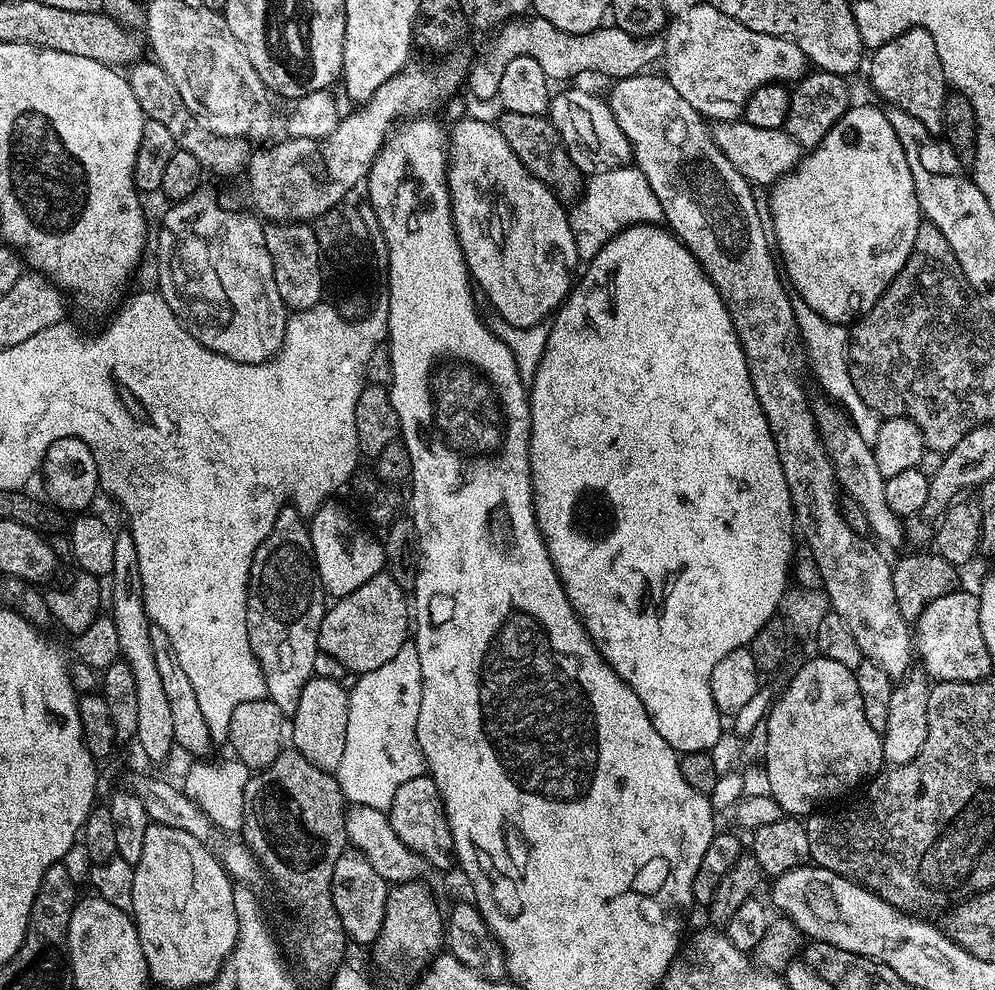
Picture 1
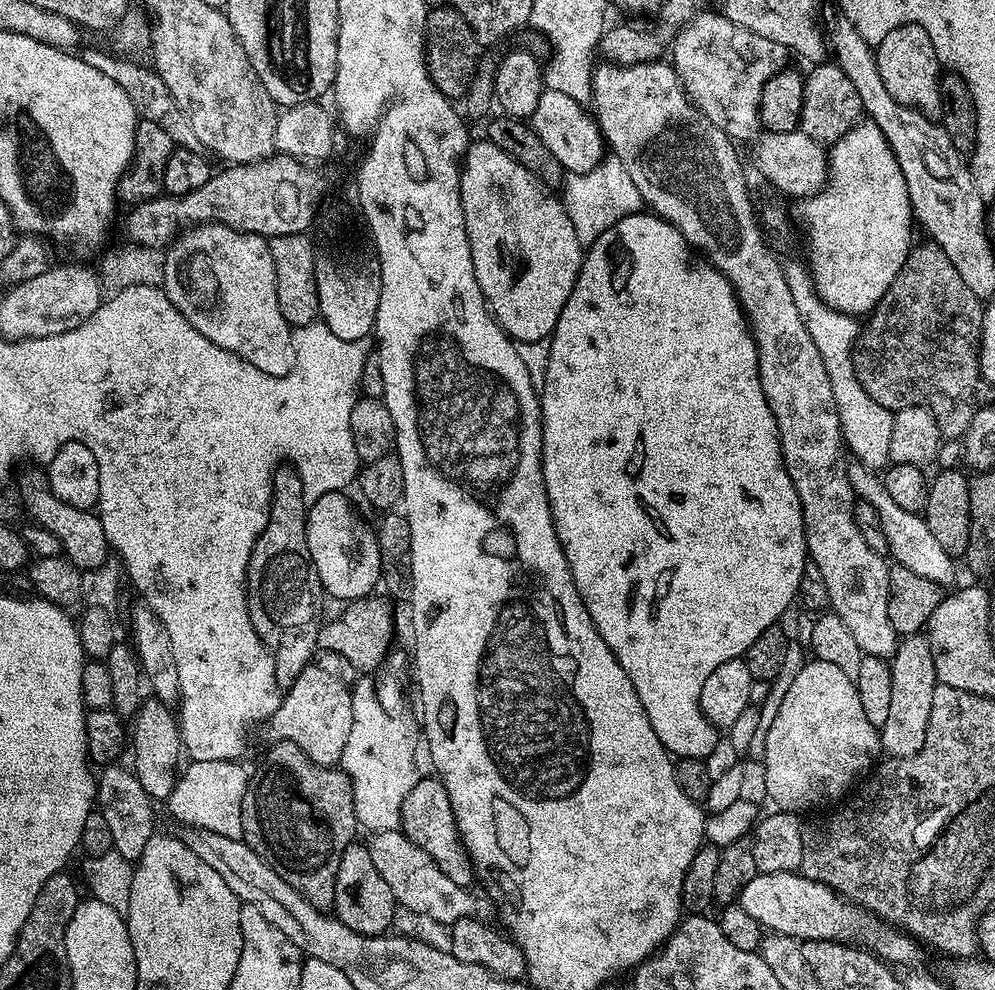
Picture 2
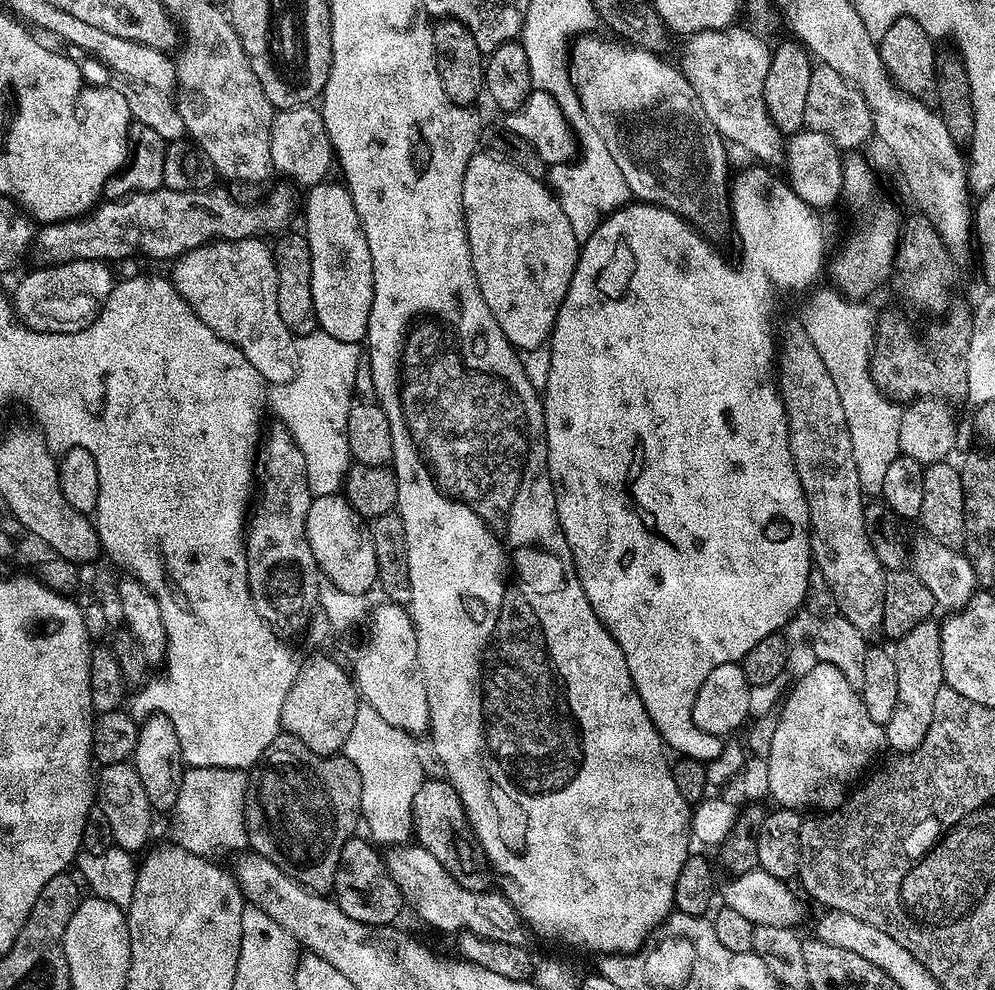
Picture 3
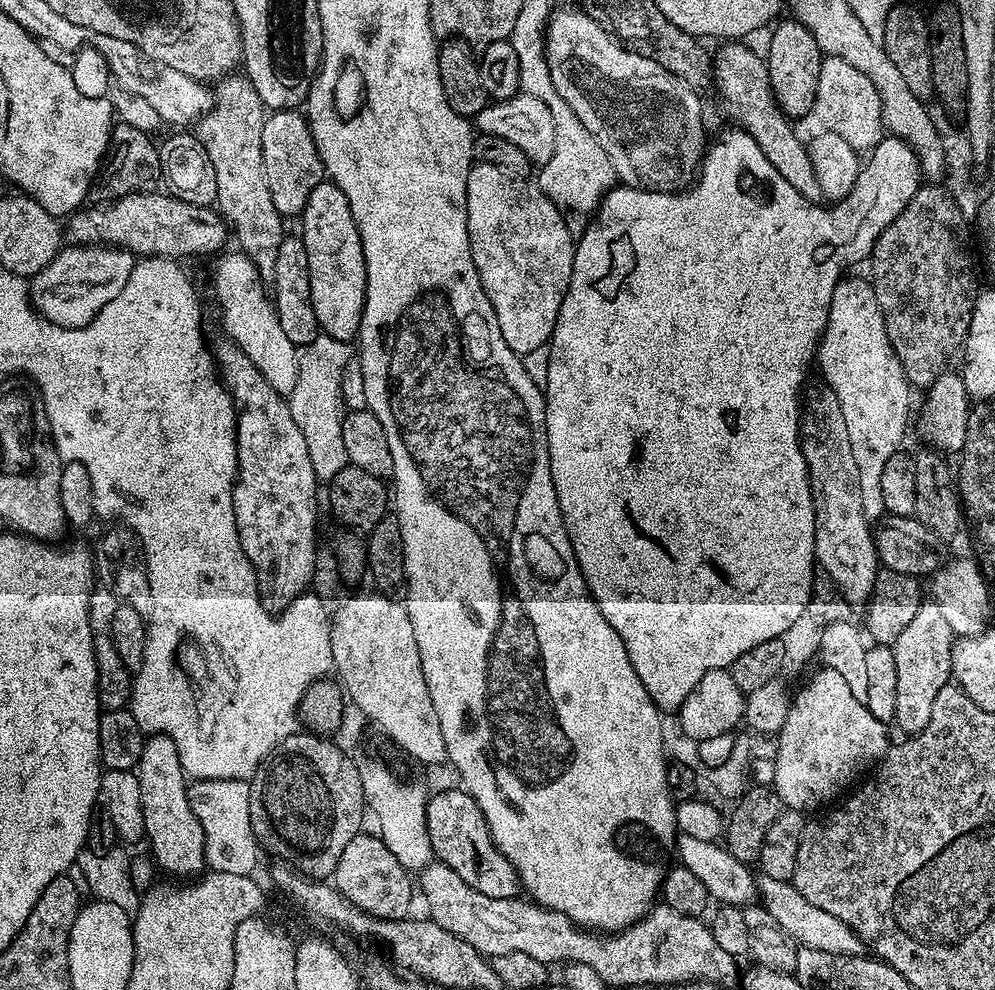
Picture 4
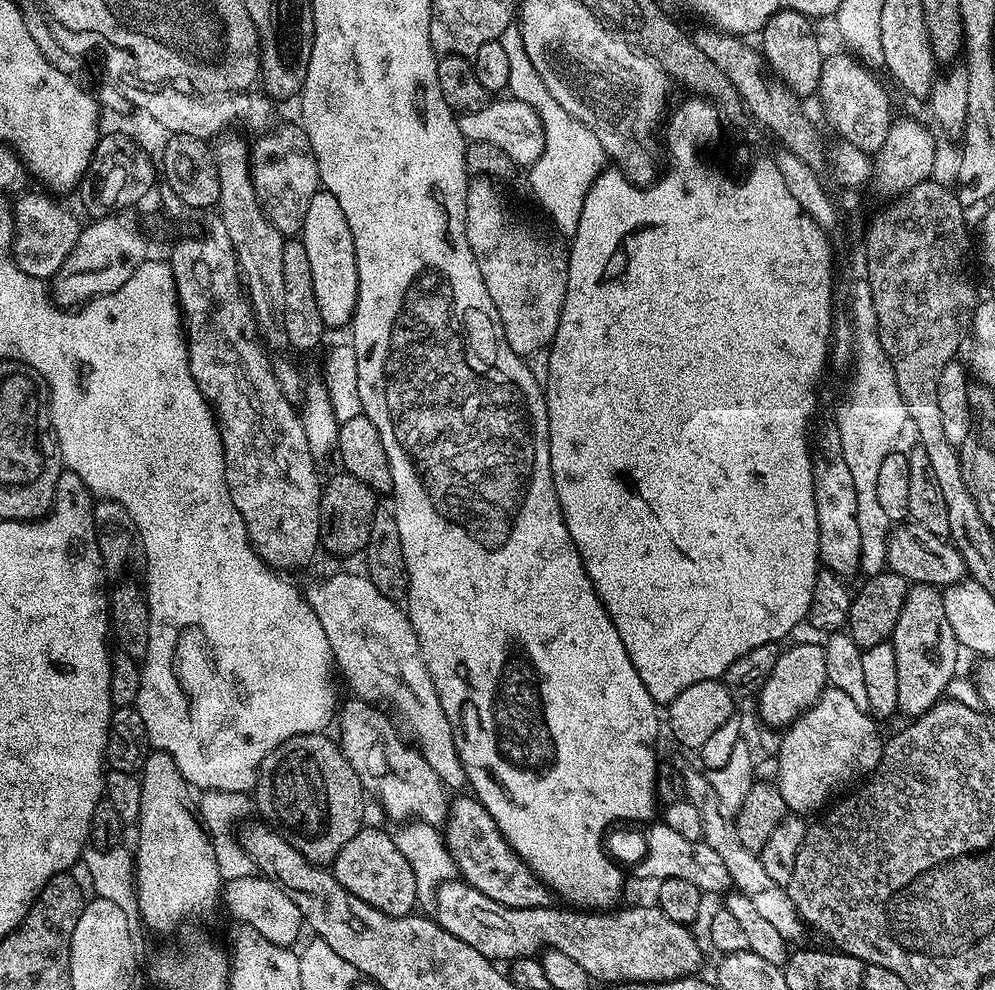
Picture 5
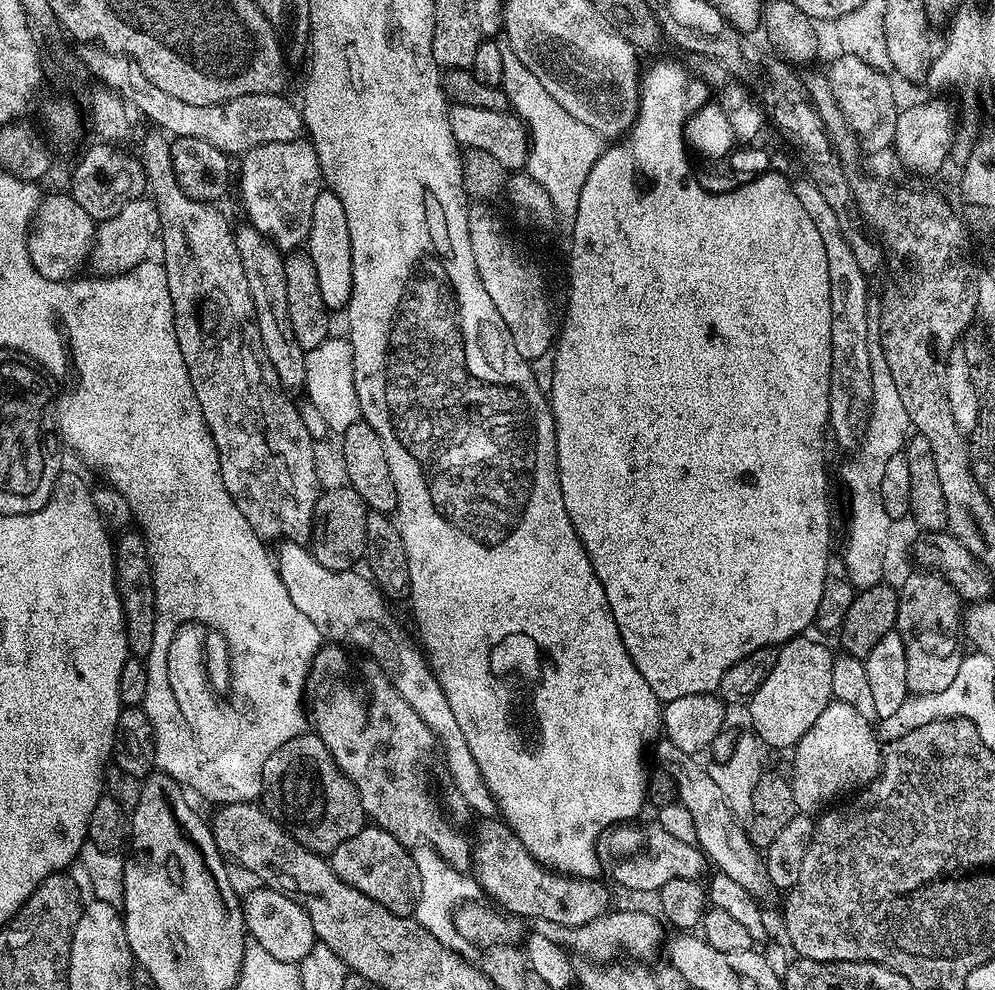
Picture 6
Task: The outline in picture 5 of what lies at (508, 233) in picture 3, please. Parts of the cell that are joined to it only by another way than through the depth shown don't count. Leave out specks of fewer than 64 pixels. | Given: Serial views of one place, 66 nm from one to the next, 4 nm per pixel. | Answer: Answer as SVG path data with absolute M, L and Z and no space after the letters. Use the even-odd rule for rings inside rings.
M488 178L469 179L466 194L466 242L470 242L474 262L478 262L478 270L482 270L482 282L486 282L486 290L490 298L494 298L494 306L498 310L498 318L502 318L502 330L506 334L506 342L510 342L510 350L527 358L538 350L548 348L558 330L568 285L568 254L554 241L544 236L535 236L528 228L520 228L511 210L504 205L503 194L492 184L495 183Z

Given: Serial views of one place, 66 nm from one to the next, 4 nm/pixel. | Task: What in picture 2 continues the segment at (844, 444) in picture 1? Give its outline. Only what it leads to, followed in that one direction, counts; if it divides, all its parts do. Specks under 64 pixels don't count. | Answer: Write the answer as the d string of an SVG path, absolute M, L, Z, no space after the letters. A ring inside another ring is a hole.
M849 463L848 477L852 483L852 491L857 497L876 510L882 526L882 534L886 534L891 559L901 568L914 570L914 574L922 574L930 578L930 582L947 586L956 576L956 568L952 565L955 564L954 557L946 554L946 550L942 550L940 543L934 539L934 534L930 534L928 523L924 521L923 515L920 512L902 510L902 506L894 506L894 498L886 494L883 479L875 471L865 468L863 464Z

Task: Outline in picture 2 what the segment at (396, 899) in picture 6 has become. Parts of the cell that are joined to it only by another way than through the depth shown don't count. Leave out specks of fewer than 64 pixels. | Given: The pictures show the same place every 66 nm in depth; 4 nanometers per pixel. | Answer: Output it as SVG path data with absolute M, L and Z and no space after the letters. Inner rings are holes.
M353 842L342 850L342 862L338 862L338 874L334 882L334 915L350 930L367 936L383 936L389 931L392 919L398 913L394 894L386 878L378 874L374 862L370 859L367 843Z

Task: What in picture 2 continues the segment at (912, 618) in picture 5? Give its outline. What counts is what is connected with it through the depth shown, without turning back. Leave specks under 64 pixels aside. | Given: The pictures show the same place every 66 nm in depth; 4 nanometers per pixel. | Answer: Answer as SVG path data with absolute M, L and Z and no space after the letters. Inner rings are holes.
M917 634L903 637L897 643L896 653L891 656L890 663L892 665L890 711L886 722L878 730L880 733L880 747L885 753L888 751L892 755L889 757L903 758L918 754L918 750L922 750L922 746L926 742L926 730L930 722L930 705L934 703L934 690L938 683L936 671L934 670L934 654L927 635Z

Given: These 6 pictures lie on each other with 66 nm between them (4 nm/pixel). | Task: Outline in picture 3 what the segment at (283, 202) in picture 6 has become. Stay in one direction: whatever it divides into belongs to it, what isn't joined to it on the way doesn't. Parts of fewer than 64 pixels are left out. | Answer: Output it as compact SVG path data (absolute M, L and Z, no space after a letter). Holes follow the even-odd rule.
M303 104L297 108L281 108L273 115L270 158L273 169L277 173L280 171L286 179L293 180L288 181L293 185L301 184L301 189L307 190L313 184L325 183L327 176L324 175L334 168L334 153L315 107Z

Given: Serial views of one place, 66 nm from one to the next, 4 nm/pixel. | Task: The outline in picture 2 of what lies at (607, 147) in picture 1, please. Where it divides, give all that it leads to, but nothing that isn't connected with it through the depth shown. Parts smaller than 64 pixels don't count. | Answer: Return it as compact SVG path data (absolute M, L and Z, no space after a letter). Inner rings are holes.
M545 87L542 98L538 98L538 106L530 118L530 127L538 134L542 146L554 154L565 173L575 174L588 172L595 168L606 156L606 141L595 119L586 111L579 100L562 94L562 90Z

